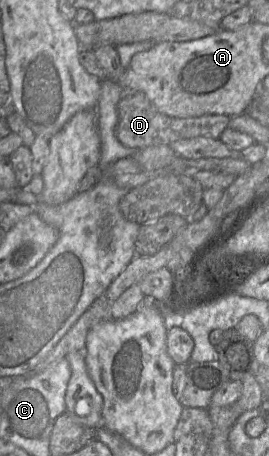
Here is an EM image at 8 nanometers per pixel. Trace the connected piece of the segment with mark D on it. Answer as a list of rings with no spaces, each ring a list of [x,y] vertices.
[[[123,89],[117,112],[116,137],[125,147],[133,149],[169,145],[173,141],[196,136],[219,138],[231,119],[226,114],[204,114],[188,118],[168,116],[159,112],[145,93],[134,89]]]

